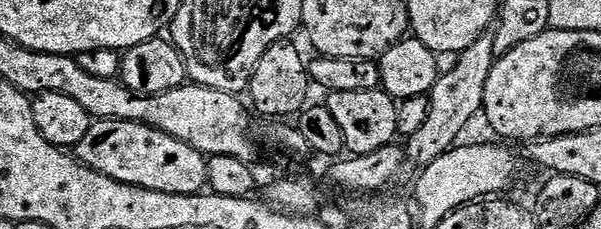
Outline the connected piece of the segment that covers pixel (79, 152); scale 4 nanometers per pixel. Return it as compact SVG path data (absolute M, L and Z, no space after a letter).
M101 118L74 148L74 156L91 170L110 176L122 184L150 188L154 192L199 194L208 184L208 158L202 152L158 132L146 124Z

